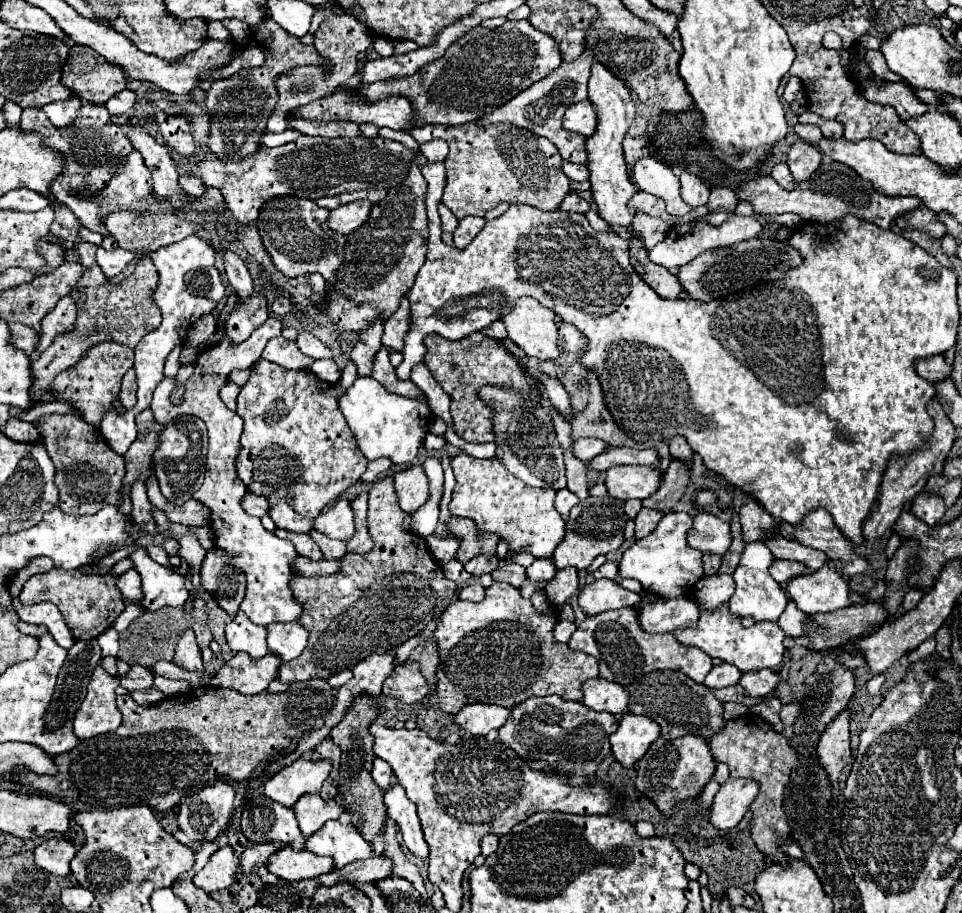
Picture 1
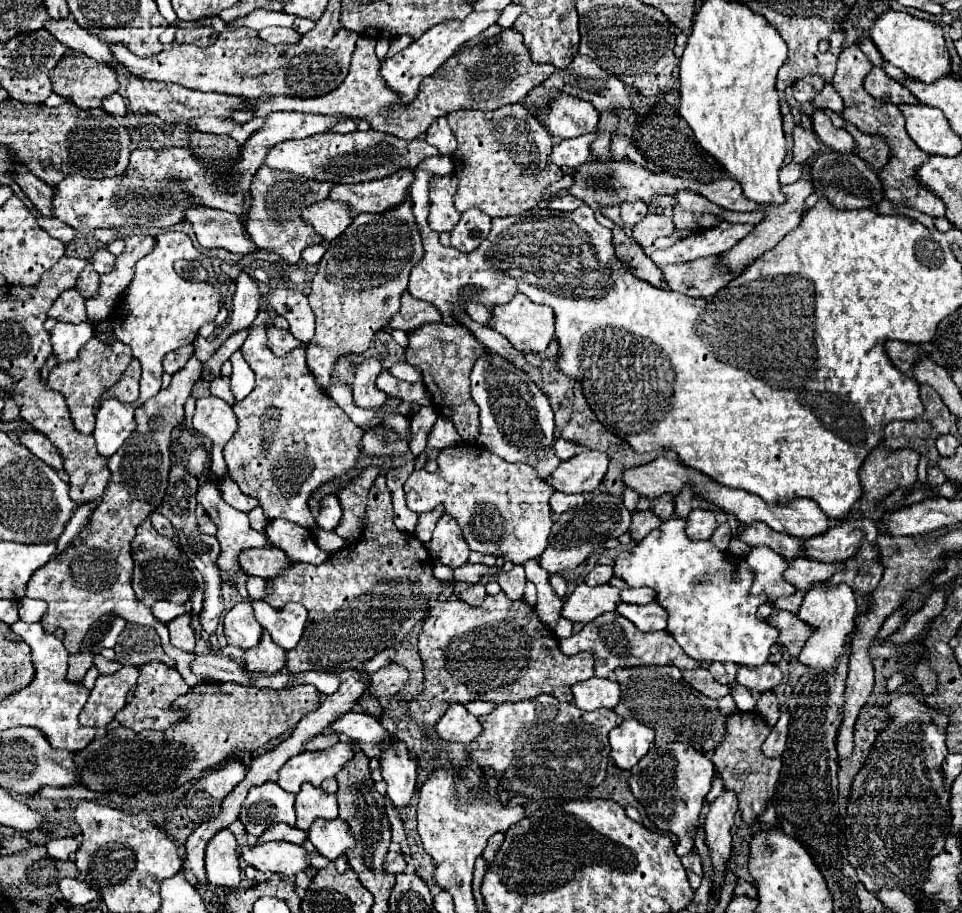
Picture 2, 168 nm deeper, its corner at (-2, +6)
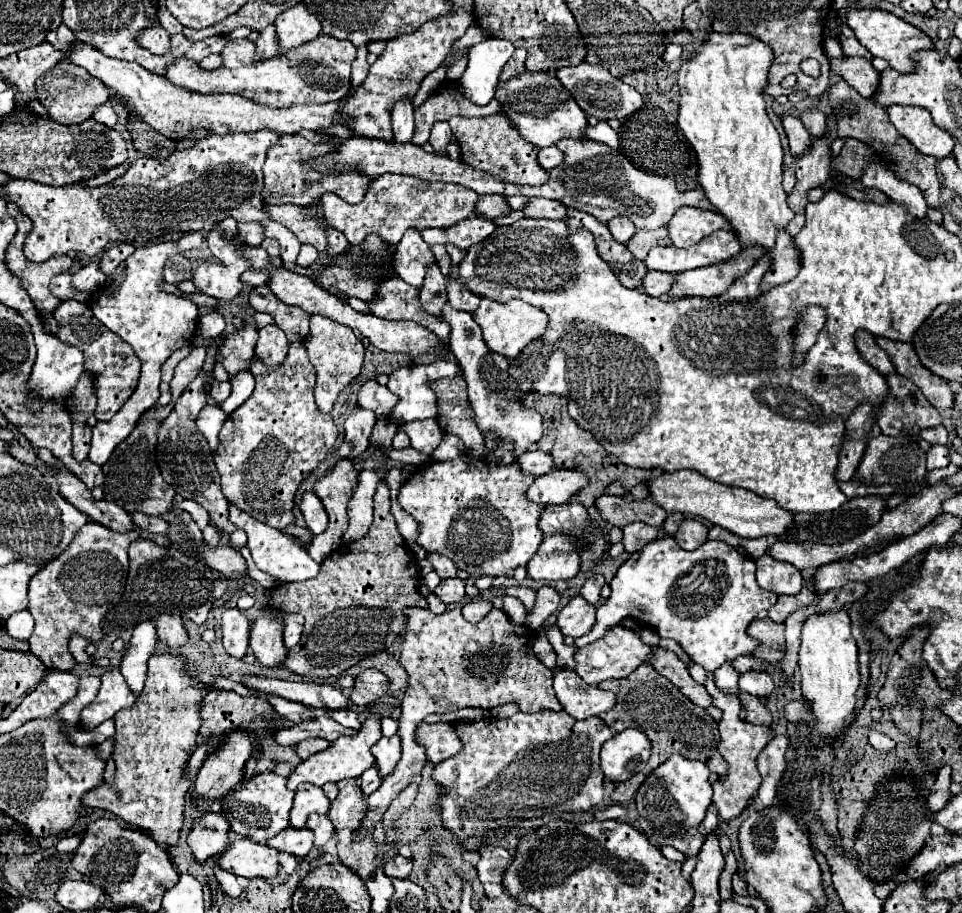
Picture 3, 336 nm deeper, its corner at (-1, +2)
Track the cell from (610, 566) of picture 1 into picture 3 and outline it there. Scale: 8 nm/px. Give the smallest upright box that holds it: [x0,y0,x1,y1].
[581,574,605,604]

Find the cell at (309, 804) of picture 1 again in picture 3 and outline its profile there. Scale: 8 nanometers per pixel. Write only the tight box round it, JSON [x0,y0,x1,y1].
[291,784,329,828]

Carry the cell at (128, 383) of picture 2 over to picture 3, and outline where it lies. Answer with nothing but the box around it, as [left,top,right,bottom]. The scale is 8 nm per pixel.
[53,300,141,420]

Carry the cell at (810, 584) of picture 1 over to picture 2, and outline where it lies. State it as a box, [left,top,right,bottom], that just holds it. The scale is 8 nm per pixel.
[798,584,856,672]

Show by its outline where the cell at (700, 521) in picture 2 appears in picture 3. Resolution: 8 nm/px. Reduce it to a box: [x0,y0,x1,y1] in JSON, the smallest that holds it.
[675,520,709,550]

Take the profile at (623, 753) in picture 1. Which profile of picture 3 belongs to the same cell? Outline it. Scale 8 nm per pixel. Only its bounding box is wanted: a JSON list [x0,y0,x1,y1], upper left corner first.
[601,728,651,782]

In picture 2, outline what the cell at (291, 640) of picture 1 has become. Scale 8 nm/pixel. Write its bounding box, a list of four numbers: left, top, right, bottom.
[252,602,308,650]

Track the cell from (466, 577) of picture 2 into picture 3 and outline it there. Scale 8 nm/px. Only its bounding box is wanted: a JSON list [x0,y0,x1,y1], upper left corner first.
[435,578,465,604]

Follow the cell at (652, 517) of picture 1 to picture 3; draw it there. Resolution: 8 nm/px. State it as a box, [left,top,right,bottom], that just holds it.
[623,522,659,552]

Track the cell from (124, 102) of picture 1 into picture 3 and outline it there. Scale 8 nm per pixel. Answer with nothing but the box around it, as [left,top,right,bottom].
[93,102,117,128]

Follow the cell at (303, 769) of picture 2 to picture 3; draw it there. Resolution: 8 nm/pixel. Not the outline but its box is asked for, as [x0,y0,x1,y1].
[287,714,381,790]

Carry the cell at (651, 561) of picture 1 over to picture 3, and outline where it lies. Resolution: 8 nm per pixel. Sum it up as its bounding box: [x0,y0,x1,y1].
[575,536,777,672]

